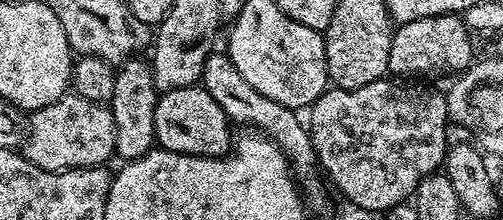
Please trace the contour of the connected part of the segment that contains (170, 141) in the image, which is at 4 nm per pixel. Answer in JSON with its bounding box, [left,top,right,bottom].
[154,86,232,156]

